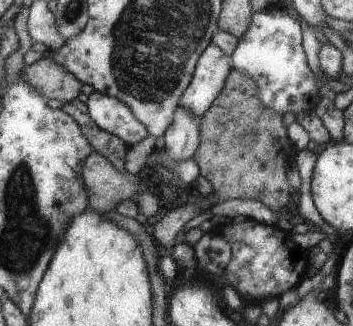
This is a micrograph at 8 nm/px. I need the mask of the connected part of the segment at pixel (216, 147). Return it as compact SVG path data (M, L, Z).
M232 69L226 77L226 83L222 91L218 93L214 103L204 116L201 117L200 123L200 146L199 150L194 153L193 159L198 163L199 171L203 179L208 180L212 185L212 193L200 197L197 210L190 205L176 207L170 213L160 213L152 220L149 231L153 240L158 241L159 247L168 247L168 252L174 247L174 239L186 226L195 222L196 214L199 217L210 217L209 209L226 200L242 199L255 200L266 205L274 212L281 211L286 206L292 195L292 186L286 177L286 169L291 161L296 157L298 151L294 143L290 141L287 135L287 127L282 123L283 115L268 109L262 105L262 101L256 97L258 87L250 75L236 69Z

